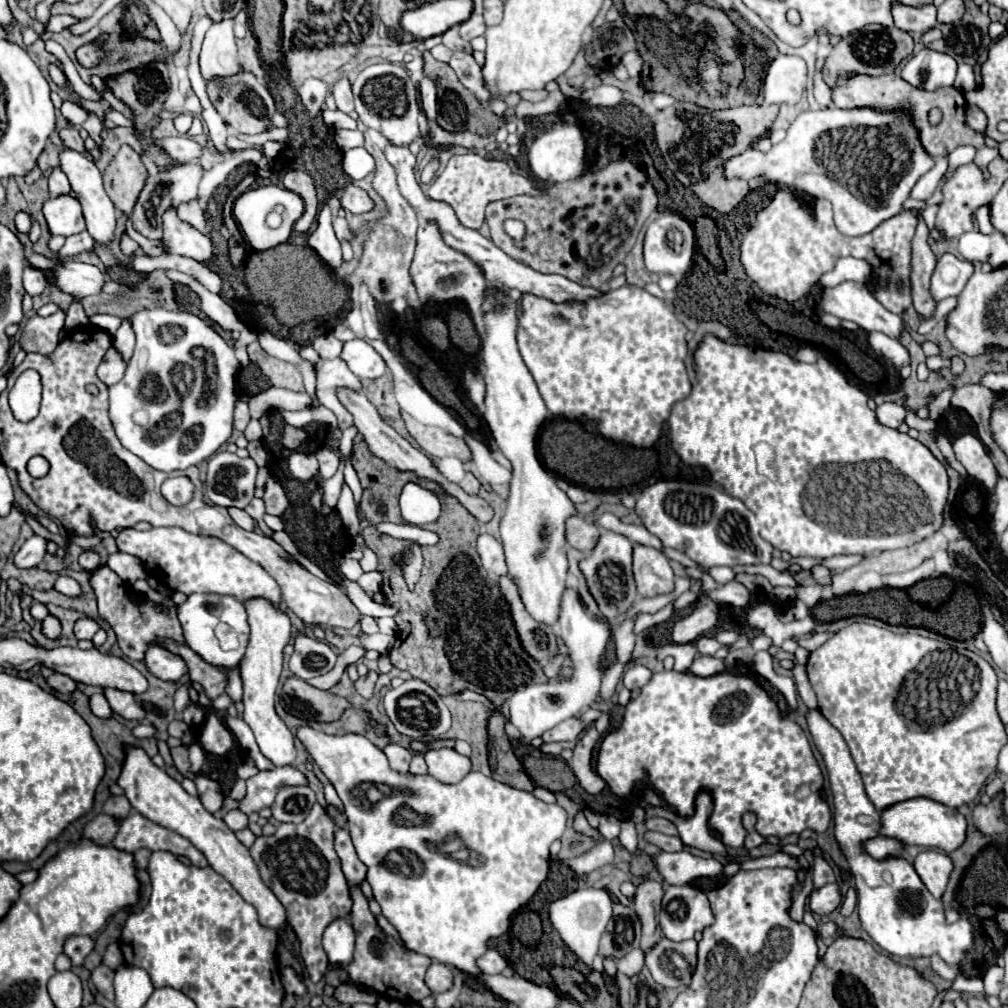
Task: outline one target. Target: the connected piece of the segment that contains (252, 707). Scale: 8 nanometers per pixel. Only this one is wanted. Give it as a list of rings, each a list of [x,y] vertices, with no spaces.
[[[247,600],[245,602],[247,616],[249,616],[249,644],[245,656],[241,658],[241,678],[243,678],[243,704],[245,714],[243,720],[255,734],[261,754],[271,760],[275,766],[285,766],[295,760],[295,738],[285,722],[275,712],[275,690],[279,684],[281,664],[283,664],[283,648],[291,640],[291,620],[285,612],[273,608],[267,600]]]

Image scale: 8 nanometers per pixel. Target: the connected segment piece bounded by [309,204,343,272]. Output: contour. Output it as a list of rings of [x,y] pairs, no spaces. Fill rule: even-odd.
[[[323,204],[319,210],[319,218],[317,218],[317,228],[315,232],[309,236],[309,246],[327,262],[327,266],[335,272],[339,272],[341,268],[341,246],[339,240],[333,232],[331,226],[331,206]]]

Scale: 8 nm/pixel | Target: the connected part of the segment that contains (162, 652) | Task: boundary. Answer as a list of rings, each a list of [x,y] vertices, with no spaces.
[[[163,646],[149,648],[149,652],[145,654],[145,664],[153,676],[169,682],[177,682],[187,674],[185,660]]]

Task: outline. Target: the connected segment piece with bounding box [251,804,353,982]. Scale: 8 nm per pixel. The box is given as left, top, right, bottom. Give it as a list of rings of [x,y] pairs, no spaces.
[[[315,804],[301,824],[279,824],[273,836],[259,836],[251,846],[251,858],[255,860],[263,882],[287,910],[287,922],[301,942],[301,956],[313,982],[319,982],[325,974],[325,952],[321,946],[323,930],[333,920],[349,916],[353,906],[349,884],[333,848],[333,832],[333,820],[325,816],[321,804]]]

